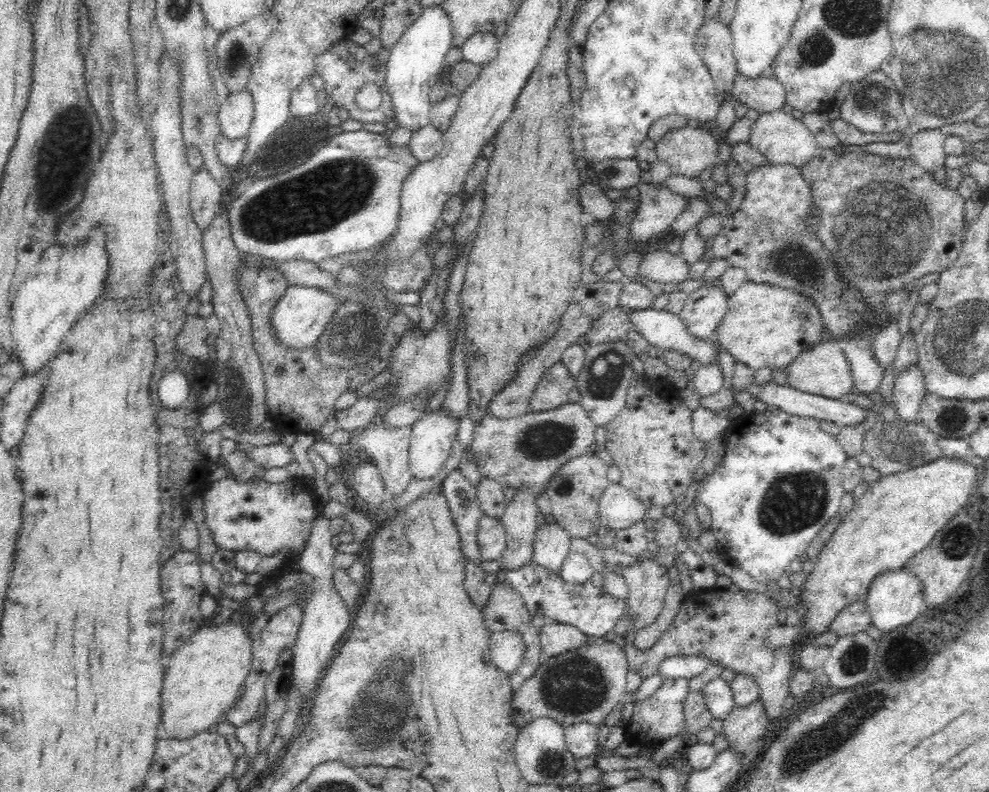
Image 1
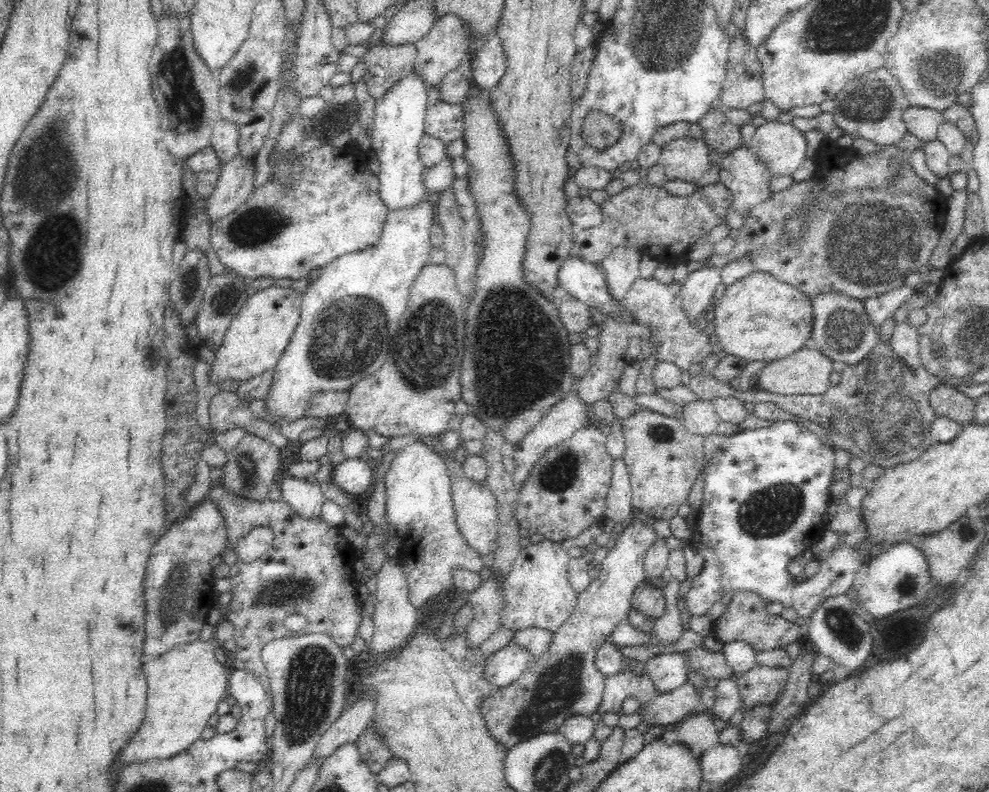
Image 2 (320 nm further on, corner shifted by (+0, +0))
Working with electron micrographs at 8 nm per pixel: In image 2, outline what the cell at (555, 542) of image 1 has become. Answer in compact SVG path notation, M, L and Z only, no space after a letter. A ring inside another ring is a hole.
M524 542L514 559L503 590L501 626L513 631L542 628L554 634L572 616L577 603L577 592L571 587L567 576L568 562L571 560L567 550L562 542Z

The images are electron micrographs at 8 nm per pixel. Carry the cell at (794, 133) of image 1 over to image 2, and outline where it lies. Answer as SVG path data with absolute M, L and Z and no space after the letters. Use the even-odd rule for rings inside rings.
M767 120L766 124L757 126L755 134L745 145L767 167L771 176L791 176L806 160L806 140L803 131L796 129L791 122Z

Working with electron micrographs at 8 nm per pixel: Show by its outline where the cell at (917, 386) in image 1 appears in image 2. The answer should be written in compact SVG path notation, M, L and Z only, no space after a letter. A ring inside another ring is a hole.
M909 317L904 322L898 322L892 330L891 345L894 352L904 362L916 370L922 364L919 356L919 334L917 327L911 324Z

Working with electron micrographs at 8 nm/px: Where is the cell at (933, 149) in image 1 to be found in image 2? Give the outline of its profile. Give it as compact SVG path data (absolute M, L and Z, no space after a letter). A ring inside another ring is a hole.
M911 105L904 111L903 121L907 132L925 143L937 138L938 126L944 122L944 116L939 110Z

